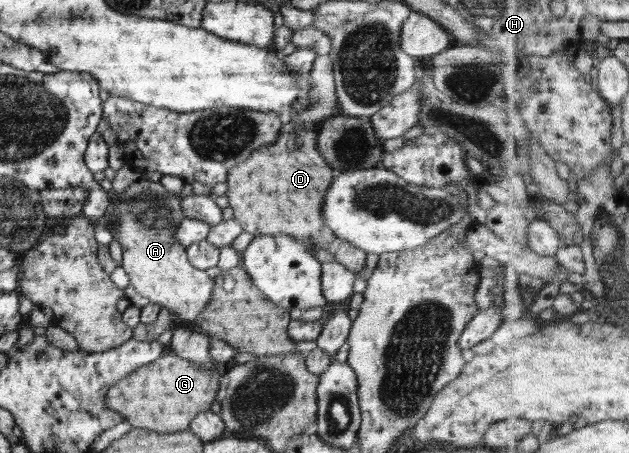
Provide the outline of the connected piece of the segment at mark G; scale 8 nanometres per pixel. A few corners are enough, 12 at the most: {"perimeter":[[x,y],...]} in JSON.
{"perimeter":[[166,355],[116,381],[131,427],[188,429],[211,411],[223,365]]}

